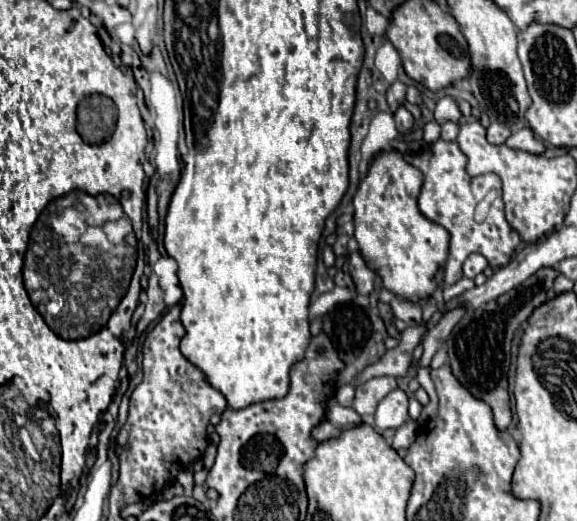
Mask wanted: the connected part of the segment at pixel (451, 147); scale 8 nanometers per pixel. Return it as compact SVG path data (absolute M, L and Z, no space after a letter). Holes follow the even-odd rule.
M439 139L439 141L431 143L427 150L421 151L419 154L411 155L406 153L403 156L411 165L415 165L417 169L421 169L421 173L425 177L423 189L421 189L421 195L419 195L419 209L421 209L421 213L427 219L431 219L433 223L445 227L451 233L449 257L447 257L447 263L445 263L443 281L447 285L453 285L455 281L459 281L463 277L461 265L463 265L463 261L471 253L481 253L489 261L491 267L503 267L503 265L507 265L507 261L511 261L511 255L517 249L517 245L521 243L521 239L519 239L517 233L511 231L511 227L505 221L499 177L493 175L493 173L483 175L483 177L469 177L467 171L465 171L467 157L461 153L457 141L443 141L443 139ZM491 189L499 191L497 197L493 199L491 213L487 215L487 219L483 223L475 223L473 221L473 211L475 211L477 203ZM513 239L515 239L515 243L513 243Z

